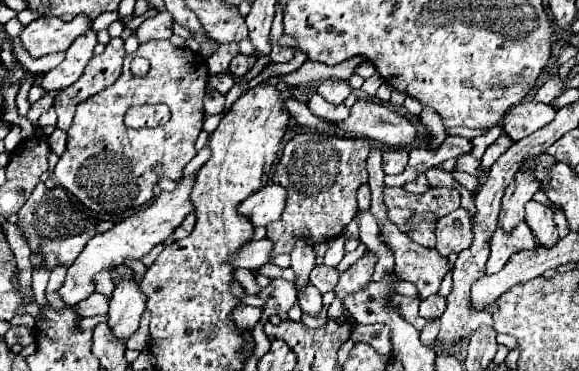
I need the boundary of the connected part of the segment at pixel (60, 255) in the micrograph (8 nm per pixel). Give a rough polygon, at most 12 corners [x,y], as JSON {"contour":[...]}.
{"contour":[[43,183],[17,213],[43,269],[73,265],[113,221],[91,219]]}

